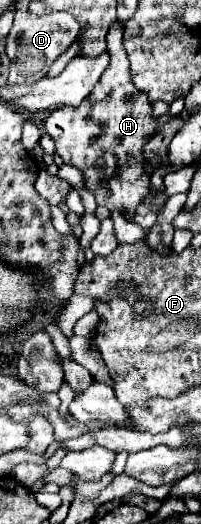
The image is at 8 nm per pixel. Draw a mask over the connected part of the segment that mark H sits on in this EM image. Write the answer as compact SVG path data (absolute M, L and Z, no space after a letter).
M116 21L108 33L108 53L112 55L112 61L108 69L102 73L98 85L82 101L78 107L58 107L54 109L46 119L46 133L56 143L56 153L62 157L64 163L74 165L84 175L84 187L94 193L96 203L108 207L110 211L120 211L128 221L132 221L132 215L136 207L142 203L142 199L150 193L150 167L146 165L146 157L140 153L144 151L144 145L154 137L156 133L156 117L152 115L152 105L146 99L146 93L138 91L130 79L130 63L126 59L126 51L122 47L122 21Z

